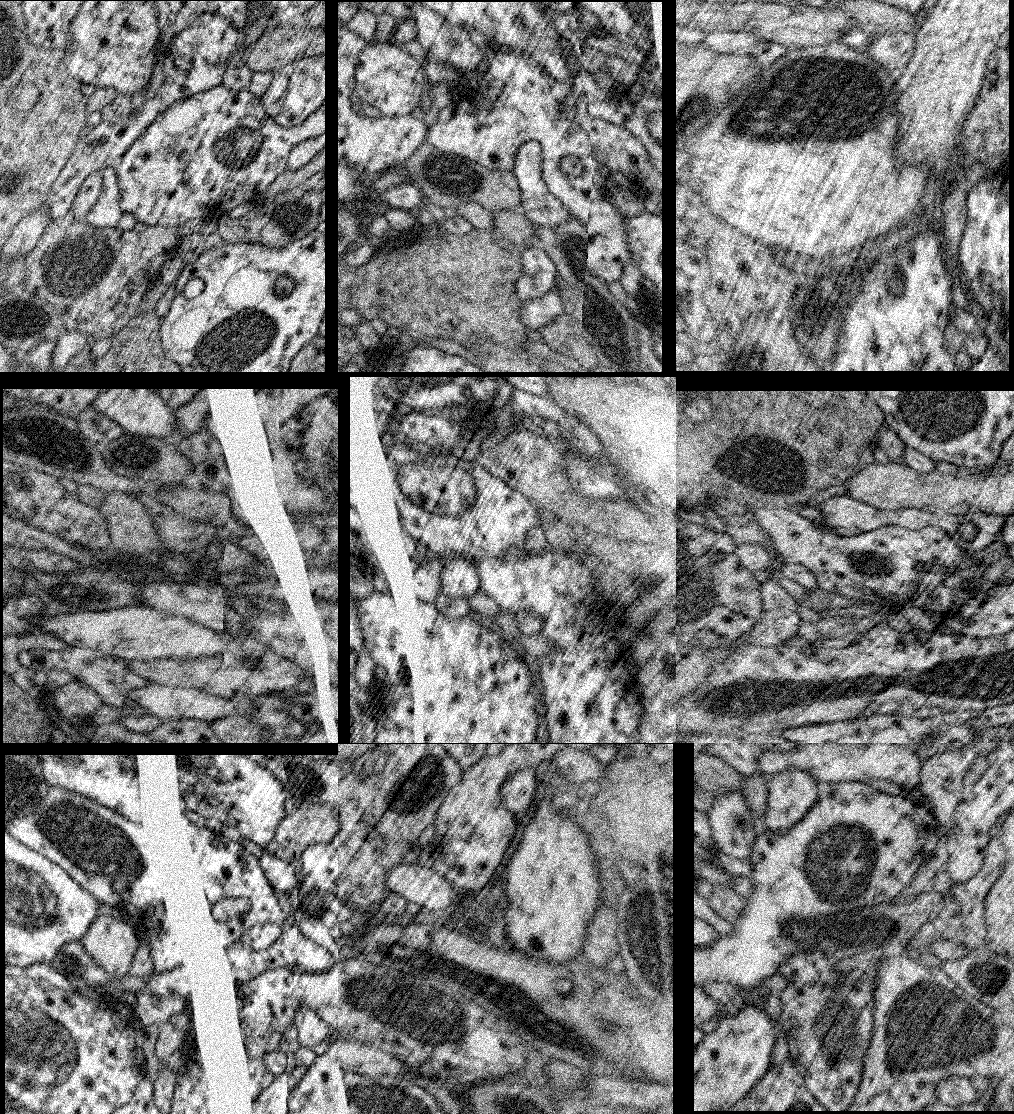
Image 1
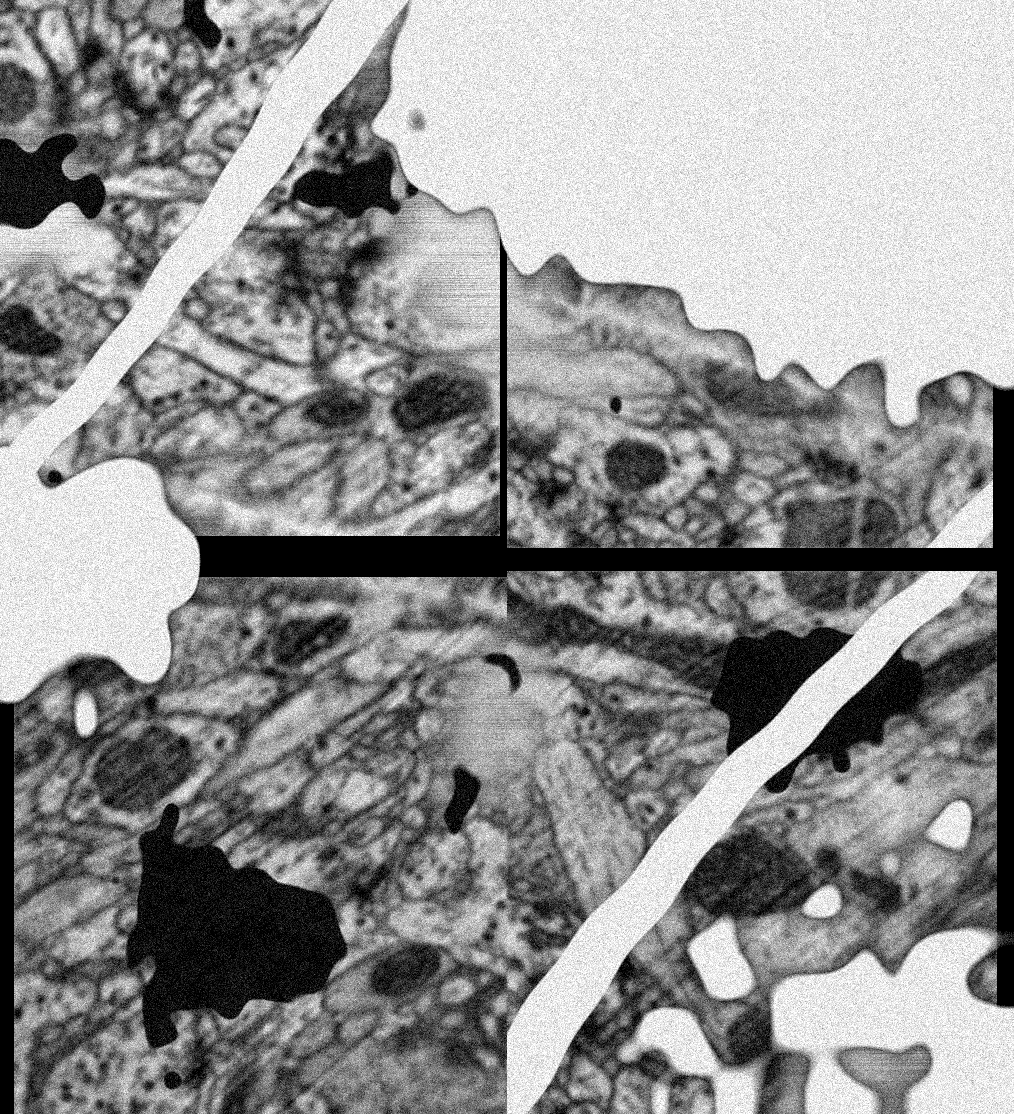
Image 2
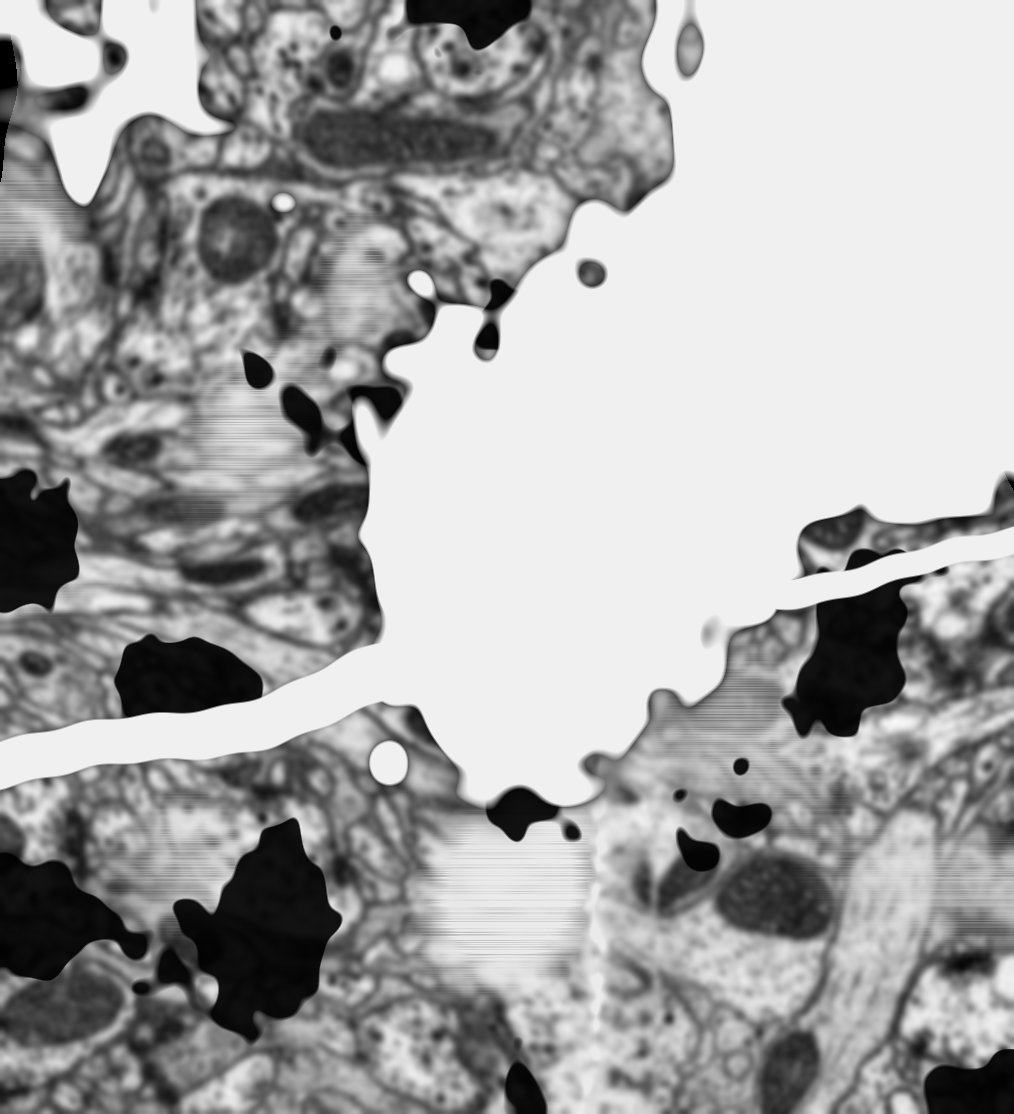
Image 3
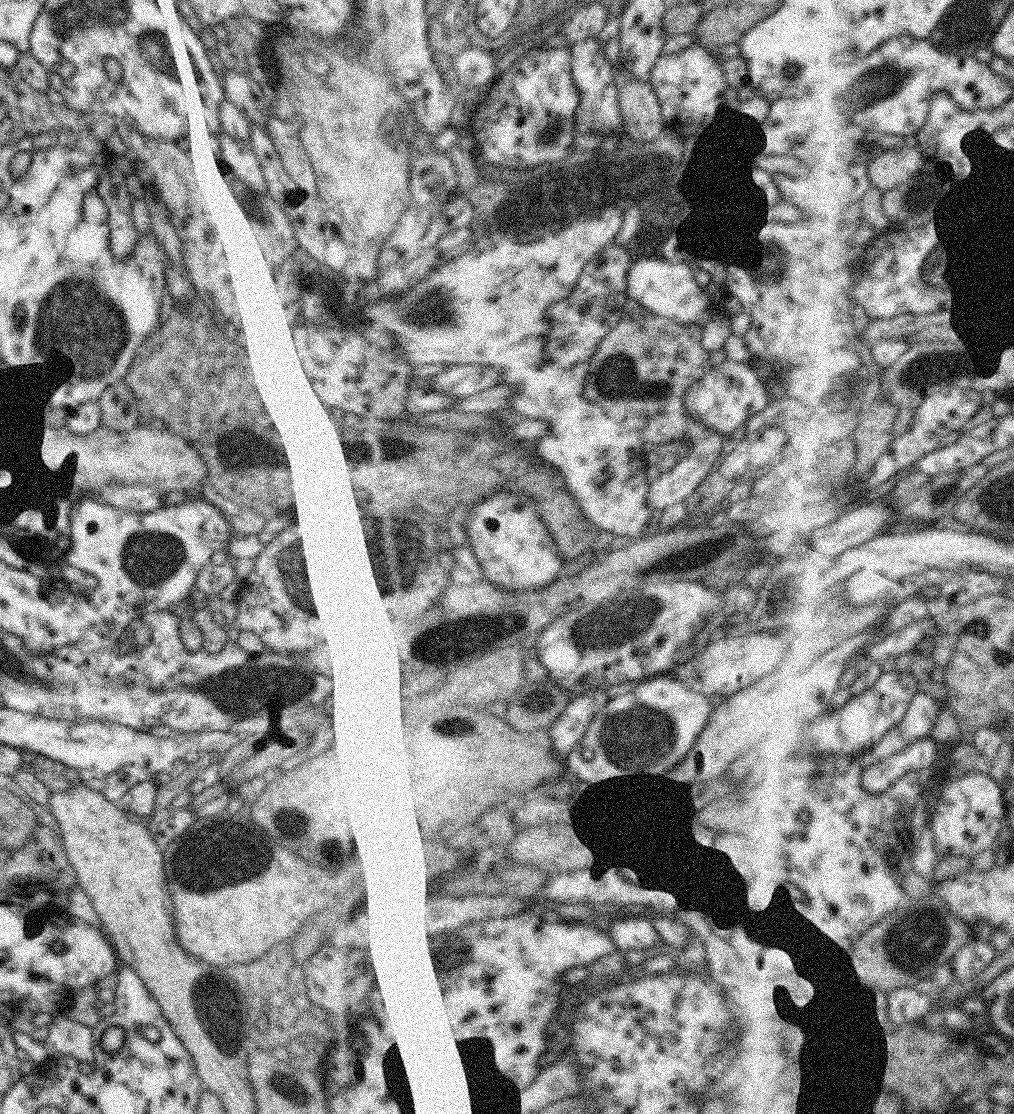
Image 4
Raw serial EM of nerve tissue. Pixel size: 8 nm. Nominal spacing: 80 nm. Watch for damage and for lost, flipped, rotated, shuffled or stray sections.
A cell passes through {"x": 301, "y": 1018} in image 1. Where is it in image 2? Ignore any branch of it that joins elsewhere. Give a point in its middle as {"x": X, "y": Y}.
{"x": 141, "y": 223}

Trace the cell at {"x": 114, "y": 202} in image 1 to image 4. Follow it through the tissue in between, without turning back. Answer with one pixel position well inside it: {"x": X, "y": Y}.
{"x": 238, "y": 158}

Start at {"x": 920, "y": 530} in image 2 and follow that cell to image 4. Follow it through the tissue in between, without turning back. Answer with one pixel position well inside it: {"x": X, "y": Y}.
{"x": 469, "y": 572}

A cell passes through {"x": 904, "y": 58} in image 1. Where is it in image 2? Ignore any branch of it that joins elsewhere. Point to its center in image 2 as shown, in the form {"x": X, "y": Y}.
{"x": 646, "y": 807}

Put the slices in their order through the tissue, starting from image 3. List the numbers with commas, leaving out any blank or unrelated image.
3, 4, 2, 1

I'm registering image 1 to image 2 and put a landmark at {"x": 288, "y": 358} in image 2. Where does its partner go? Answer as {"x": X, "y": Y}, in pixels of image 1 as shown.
{"x": 183, "y": 399}

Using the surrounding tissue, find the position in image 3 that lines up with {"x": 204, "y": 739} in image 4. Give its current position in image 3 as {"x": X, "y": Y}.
{"x": 793, "y": 750}

